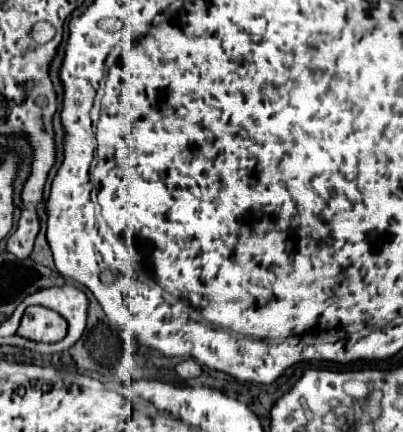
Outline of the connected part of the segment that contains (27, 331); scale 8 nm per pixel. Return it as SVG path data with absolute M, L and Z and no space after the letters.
M30 306L24 312L16 334L34 342L54 344L66 336L66 328L68 324L66 320L62 320L62 316L58 316L58 312L40 306Z

